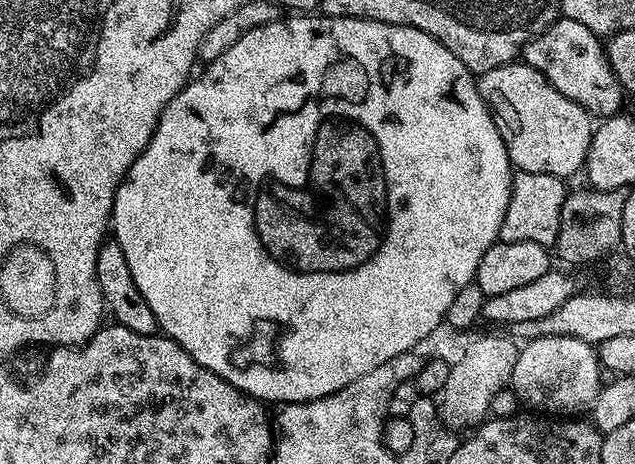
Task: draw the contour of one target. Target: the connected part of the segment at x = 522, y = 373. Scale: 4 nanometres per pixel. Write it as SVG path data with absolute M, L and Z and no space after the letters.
M540 337L519 350L509 386L527 408L550 417L570 417L593 408L604 383L601 374L598 352L591 344L576 337Z

